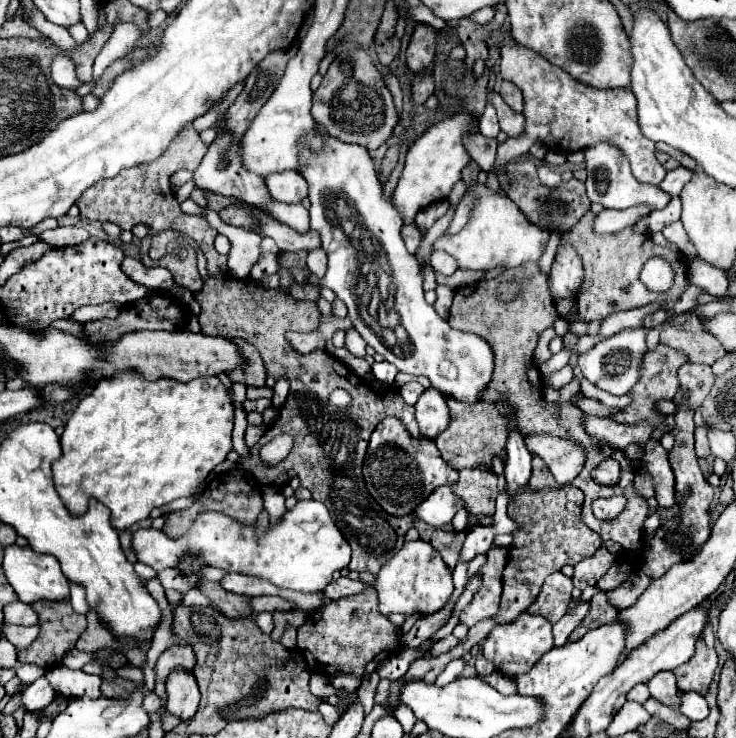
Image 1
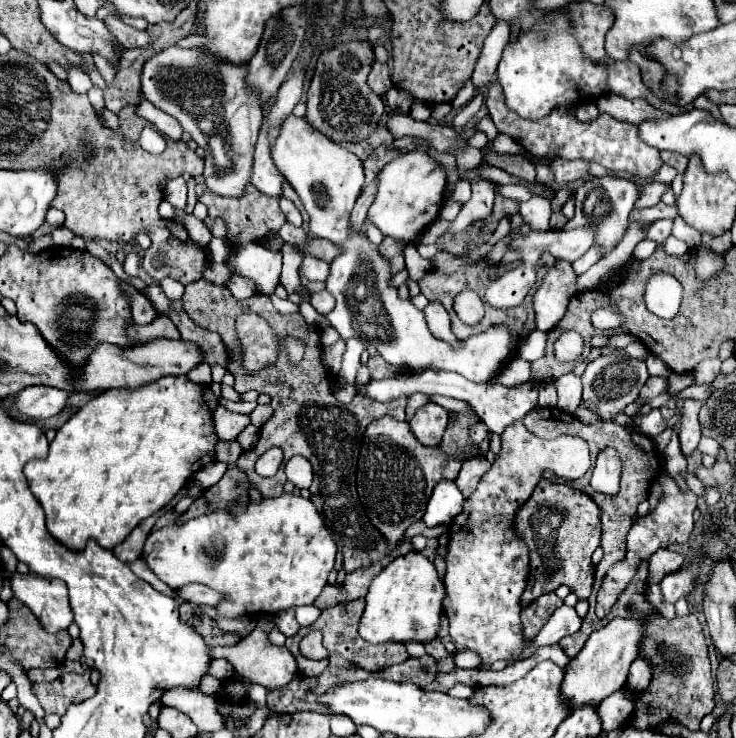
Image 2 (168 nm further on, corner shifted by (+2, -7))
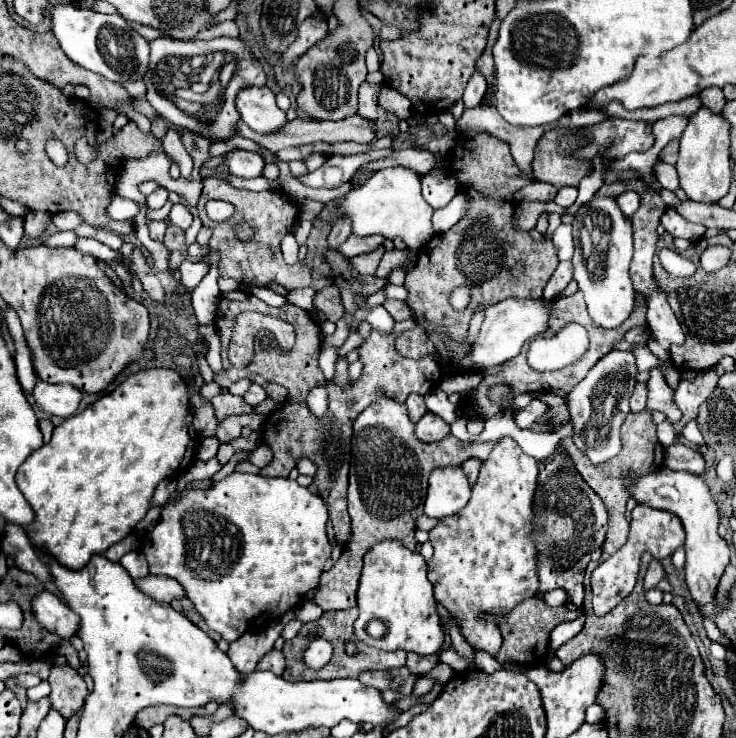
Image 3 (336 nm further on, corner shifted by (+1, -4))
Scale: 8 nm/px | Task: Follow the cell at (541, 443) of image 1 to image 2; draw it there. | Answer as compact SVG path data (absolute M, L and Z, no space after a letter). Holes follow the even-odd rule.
M516 422L514 426L510 426L510 428L504 430L504 434L502 434L502 452L500 452L500 456L496 456L492 468L490 468L488 474L482 478L482 482L478 484L476 492L466 500L462 514L456 516L456 520L452 522L452 526L450 526L448 556L446 556L446 566L448 566L448 568L446 568L446 576L444 576L444 584L446 584L444 612L446 612L448 620L450 620L450 636L452 636L454 644L456 644L458 648L474 650L474 652L482 658L482 664L490 666L490 664L496 662L496 660L506 660L508 664L514 664L514 662L520 658L520 654L524 652L524 648L528 648L528 646L534 644L534 640L524 640L524 632L522 632L522 624L520 624L520 610L522 610L522 606L520 606L520 596L522 596L522 592L524 592L524 588L526 588L526 578L528 578L528 546L524 546L524 542L518 540L518 538L514 536L514 532L508 530L514 512L530 498L530 494L532 494L532 490L536 488L538 480L542 478L542 472L544 472L544 470L552 470L558 478L564 478L564 480L576 480L576 478L584 476L584 474L588 472L588 468L590 468L590 452L588 452L588 444L586 444L582 438L576 438L576 436L558 436L558 438L554 438L554 440L544 440L544 438L538 438L538 436L530 434L530 432L524 428L522 422Z

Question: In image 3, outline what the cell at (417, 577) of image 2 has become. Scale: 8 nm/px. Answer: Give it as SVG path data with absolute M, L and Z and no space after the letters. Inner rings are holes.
M381 541L365 553L357 589L357 607L359 617L355 621L355 635L375 649L403 649L417 655L431 655L443 647L445 633L439 625L433 585L427 579L427 563L419 553L409 551L399 541ZM371 619L381 619L387 625L387 633L381 639L369 637L367 623Z

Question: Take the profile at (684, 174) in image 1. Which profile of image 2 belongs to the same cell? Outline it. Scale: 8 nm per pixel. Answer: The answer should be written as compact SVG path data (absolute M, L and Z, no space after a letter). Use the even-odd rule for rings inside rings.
M650 182L650 184L644 184L640 186L640 198L636 202L636 208L648 208L648 206L654 206L656 202L662 200L664 192L668 190L670 186L664 184L664 182Z

